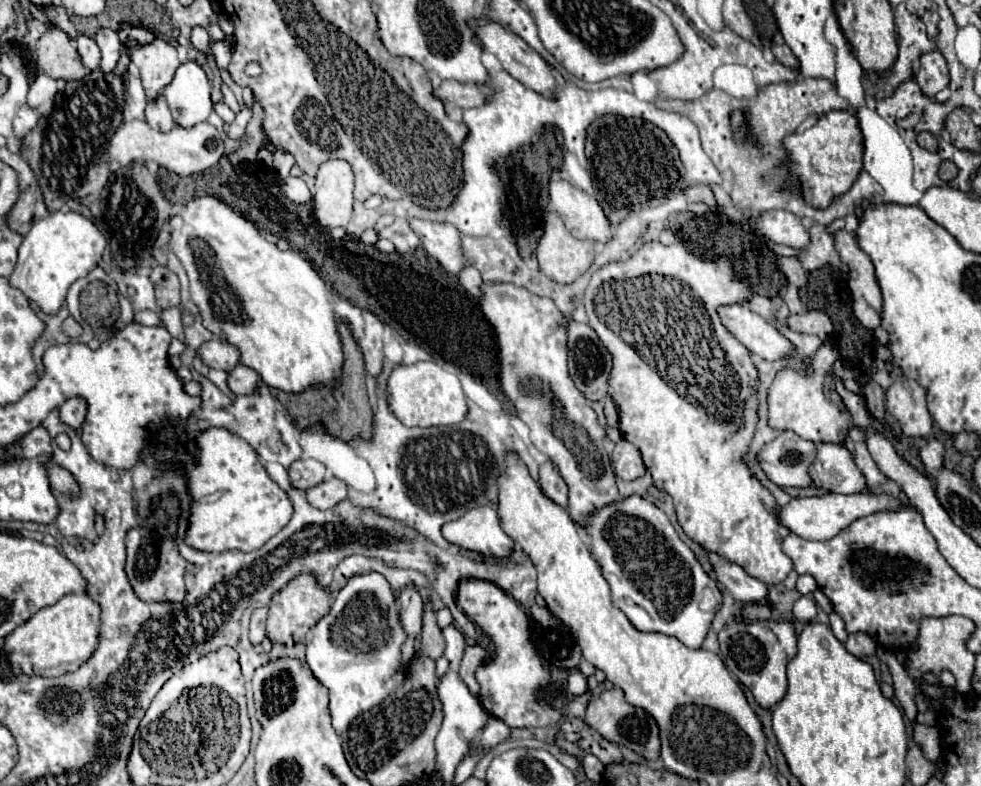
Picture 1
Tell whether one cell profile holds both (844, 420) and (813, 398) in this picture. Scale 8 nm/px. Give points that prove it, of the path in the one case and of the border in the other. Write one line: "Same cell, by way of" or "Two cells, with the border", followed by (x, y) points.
Same cell, by way of (826, 416)

